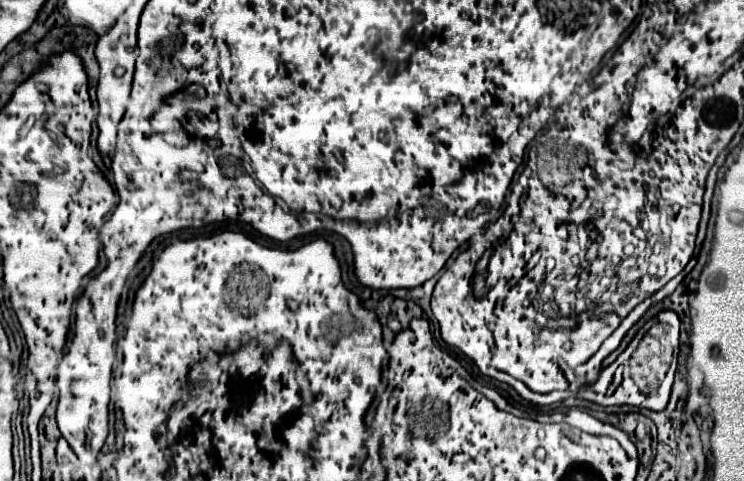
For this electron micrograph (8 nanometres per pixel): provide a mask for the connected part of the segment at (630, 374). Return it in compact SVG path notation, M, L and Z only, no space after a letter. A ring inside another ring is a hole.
M663 309L663 311L659 311L659 313L657 313L657 315L656 315L656 316L655 316L655 317L654 317L654 318L652 318L652 319L651 319L651 320L649 320L649 321L648 321L648 322L646 322L646 323L645 323L645 324L644 324L644 325L643 325L643 327L641 327L641 328L640 328L640 329L639 329L639 330L638 330L638 332L637 332L637 334L636 334L636 335L635 335L635 337L634 337L634 338L633 338L633 339L632 339L632 341L631 341L631 342L630 342L630 343L629 343L629 345L628 345L628 347L627 347L627 348L626 348L626 350L625 350L625 351L624 351L624 352L623 352L623 353L622 353L622 354L621 354L621 355L620 355L620 356L619 356L619 357L618 357L618 358L617 358L617 359L616 359L616 360L615 360L615 361L614 361L614 362L613 362L613 363L612 363L612 364L610 364L610 365L609 365L609 366L607 366L607 367L605 367L605 368L603 368L603 367L602 367L602 366L600 366L600 365L599 365L599 369L597 369L597 391L591 391L591 393L589 393L589 389L585 389L585 391L579 391L579 393L573 393L573 397L587 397L587 401L593 401L593 403L599 403L599 405L623 405L623 403L627 403L627 405L633 405L633 407L645 407L645 409L653 409L653 411L663 411L663 409L665 409L665 407L667 407L667 403L669 403L669 397L671 397L671 387L673 387L673 373L675 373L675 371L673 371L673 357L677 357L677 355L675 355L675 353L677 353L677 351L675 351L675 349L679 349L679 327L681 327L681 319L679 319L679 317L677 317L677 313L675 313L675 311L671 311L671 309ZM656 323L657 323L657 349L655 349L655 351L653 351L653 347L651 347L651 351L649 351L649 339L647 339L647 341L641 341L641 340L642 340L642 338L643 338L643 335L644 335L644 334L645 334L645 333L646 333L646 332L647 332L647 331L648 331L648 330L649 330L649 329L650 329L650 328L651 328L651 327L652 327L652 326L653 326L653 325L654 325L654 324L656 324ZM618 366L619 366L619 387L617 387L617 391L615 391L615 393L607 393L607 392L608 392L608 389L609 389L609 388L610 388L610 385L609 385L609 383L611 383L611 381L612 381L612 380L613 380L613 376L614 376L614 373L615 373L615 371L616 371L616 369L617 369L617 368L618 368Z

